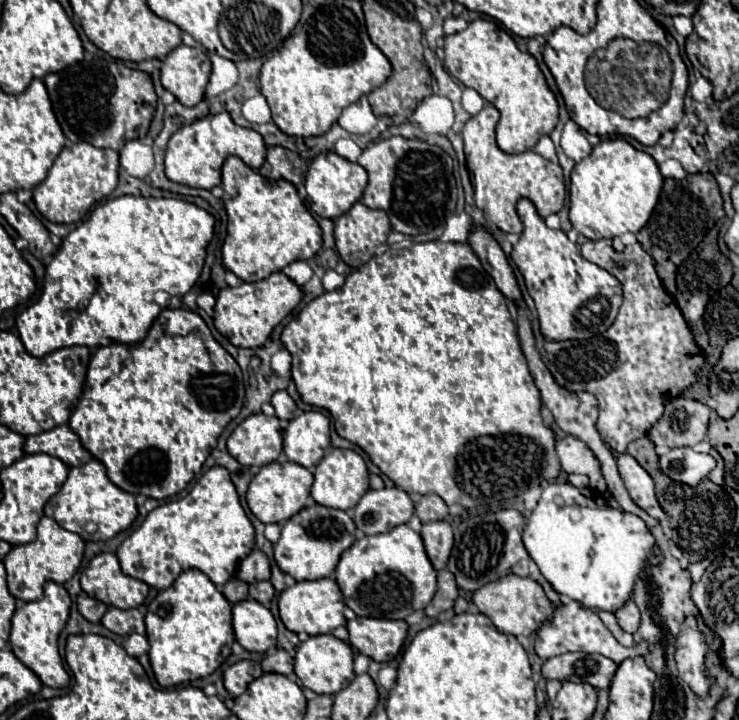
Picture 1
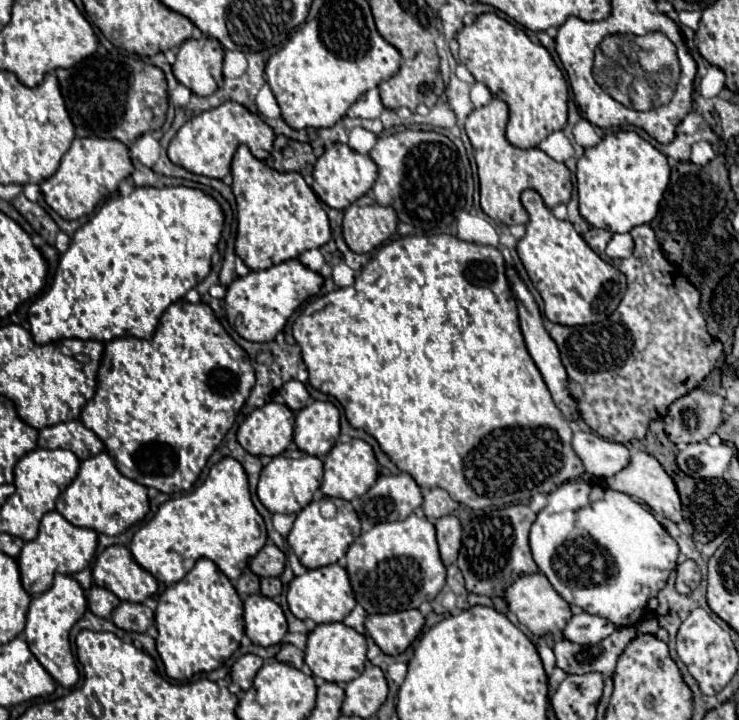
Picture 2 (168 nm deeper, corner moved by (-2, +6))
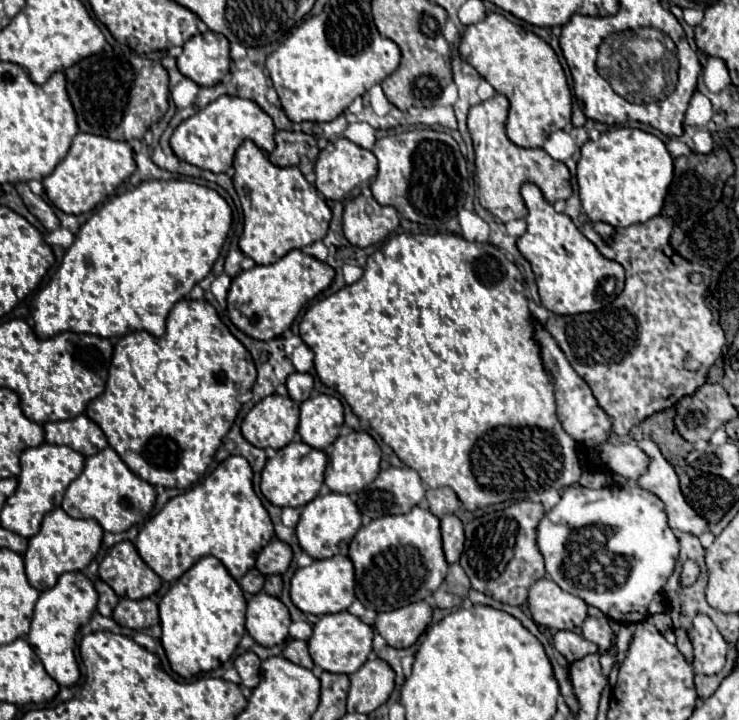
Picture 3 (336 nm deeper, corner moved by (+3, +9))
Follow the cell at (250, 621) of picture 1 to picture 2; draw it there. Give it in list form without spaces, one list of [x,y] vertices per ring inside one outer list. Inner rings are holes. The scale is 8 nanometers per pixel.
[[[260,593],[248,595],[244,601],[244,631],[256,645],[278,645],[288,631],[280,605]]]

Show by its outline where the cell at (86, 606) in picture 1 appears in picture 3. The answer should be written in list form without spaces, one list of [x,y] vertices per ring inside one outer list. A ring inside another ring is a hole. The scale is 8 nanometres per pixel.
[[[95,580],[95,588],[99,592],[99,604],[97,604],[97,612],[103,616],[111,616],[113,608],[119,602],[119,596],[113,592],[113,588],[109,584],[105,584],[103,580]]]

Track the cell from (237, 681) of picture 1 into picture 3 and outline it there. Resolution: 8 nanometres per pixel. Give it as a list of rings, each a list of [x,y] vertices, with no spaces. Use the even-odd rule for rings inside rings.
[[[245,652],[241,656],[237,656],[235,660],[235,668],[241,676],[241,684],[247,688],[255,688],[259,684],[259,676],[261,676],[261,660],[257,654],[253,652]]]

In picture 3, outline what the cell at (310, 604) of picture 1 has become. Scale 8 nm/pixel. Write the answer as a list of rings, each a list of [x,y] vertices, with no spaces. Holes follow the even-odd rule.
[[[335,554],[331,558],[315,560],[307,568],[297,568],[295,576],[291,578],[291,600],[301,612],[315,616],[347,610],[355,600],[355,574],[349,556]]]

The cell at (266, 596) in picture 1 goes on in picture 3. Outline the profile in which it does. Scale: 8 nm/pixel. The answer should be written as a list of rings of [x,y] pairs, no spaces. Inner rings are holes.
[[[267,576],[263,590],[265,590],[267,594],[271,594],[271,596],[281,596],[281,590],[283,590],[283,580],[281,580],[281,576]]]

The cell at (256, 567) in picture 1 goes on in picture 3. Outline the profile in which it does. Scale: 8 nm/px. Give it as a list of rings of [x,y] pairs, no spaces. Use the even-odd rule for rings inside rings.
[[[273,538],[257,556],[257,564],[255,568],[269,576],[269,574],[283,574],[289,564],[291,564],[291,558],[293,558],[293,550],[289,544]]]

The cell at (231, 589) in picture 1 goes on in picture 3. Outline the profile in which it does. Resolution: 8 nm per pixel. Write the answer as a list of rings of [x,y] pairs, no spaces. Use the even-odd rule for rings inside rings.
[[[251,568],[241,580],[239,580],[239,586],[247,592],[247,594],[257,594],[263,590],[263,582],[265,582],[265,576],[257,570],[257,568]]]

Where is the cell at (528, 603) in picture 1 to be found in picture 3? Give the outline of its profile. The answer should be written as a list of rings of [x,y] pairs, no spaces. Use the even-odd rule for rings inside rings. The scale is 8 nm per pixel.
[[[543,578],[529,590],[529,610],[533,620],[553,630],[579,630],[587,618],[583,598],[561,590],[553,580]]]

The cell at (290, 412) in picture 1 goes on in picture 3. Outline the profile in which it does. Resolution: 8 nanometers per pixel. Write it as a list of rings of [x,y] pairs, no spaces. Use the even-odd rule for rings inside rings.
[[[293,372],[289,378],[287,378],[287,390],[289,390],[289,396],[301,404],[305,402],[311,392],[313,392],[313,376],[311,374],[301,374],[301,372]]]

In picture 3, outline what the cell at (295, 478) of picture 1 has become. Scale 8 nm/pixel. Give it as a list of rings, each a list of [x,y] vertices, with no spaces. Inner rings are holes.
[[[297,442],[297,456],[289,456],[289,452],[285,454],[283,450],[279,450],[277,456],[265,464],[261,474],[261,492],[271,504],[279,508],[285,506],[301,508],[319,494],[319,488],[325,478],[325,466],[327,466],[327,456],[323,450],[311,448],[305,442]]]

